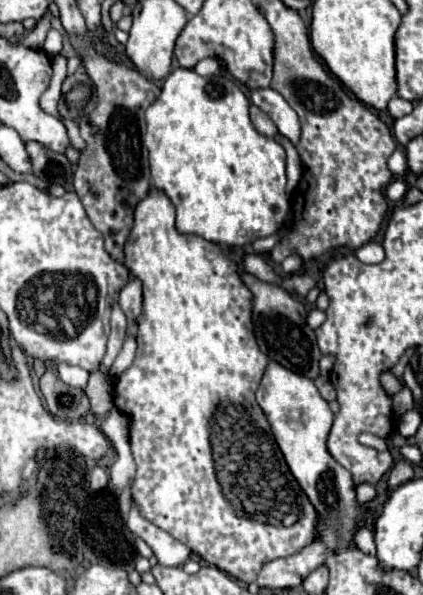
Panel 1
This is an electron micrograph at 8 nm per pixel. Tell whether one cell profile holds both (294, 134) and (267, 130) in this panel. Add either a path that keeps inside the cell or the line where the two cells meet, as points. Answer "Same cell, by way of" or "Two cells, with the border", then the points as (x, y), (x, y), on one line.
Two cells, with the border (251, 104), (255, 104), (260, 110), (263, 110), (270, 116), (274, 124), (276, 124), (279, 133)

